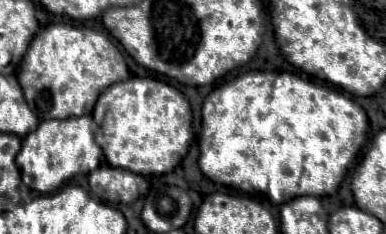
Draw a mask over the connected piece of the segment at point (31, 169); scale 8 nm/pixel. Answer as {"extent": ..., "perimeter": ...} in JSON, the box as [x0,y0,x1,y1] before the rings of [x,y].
{"extent":[16,115,100,193],"perimeter":[[[90,115],[42,121],[36,131],[22,139],[22,149],[16,157],[21,180],[34,191],[52,193],[64,181],[90,173],[100,165],[100,147],[94,141],[94,121]]]}

